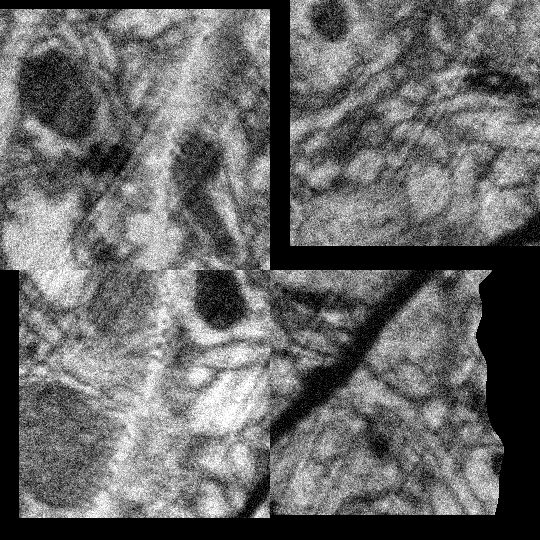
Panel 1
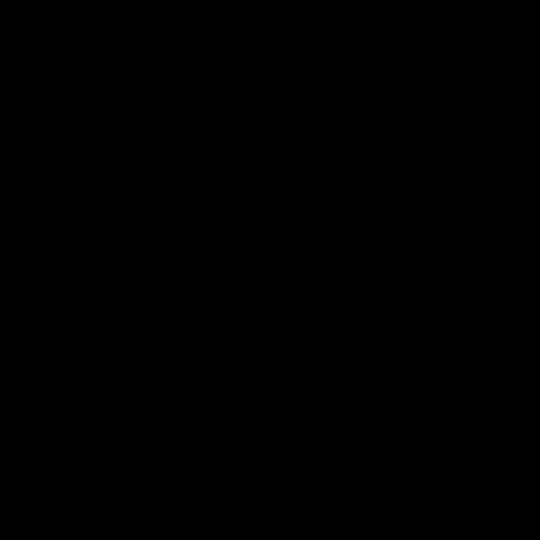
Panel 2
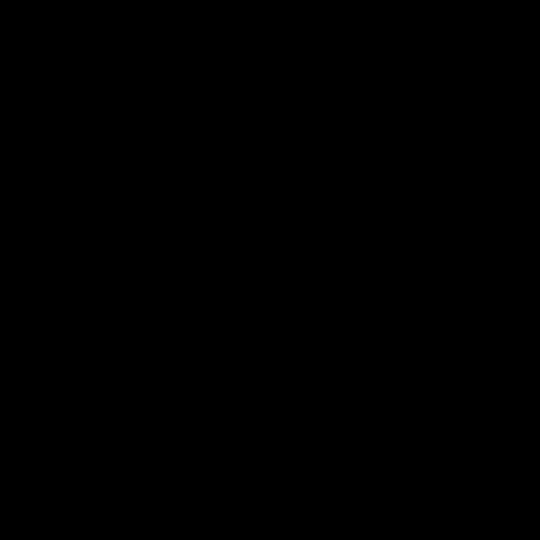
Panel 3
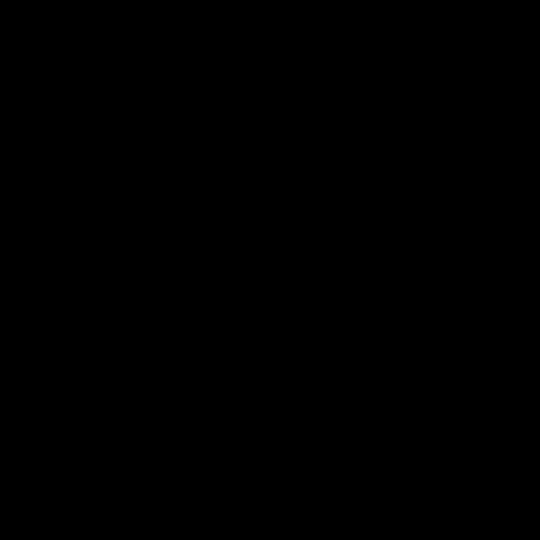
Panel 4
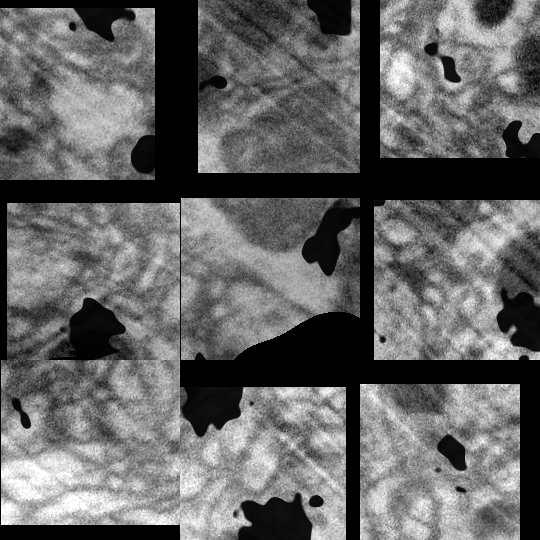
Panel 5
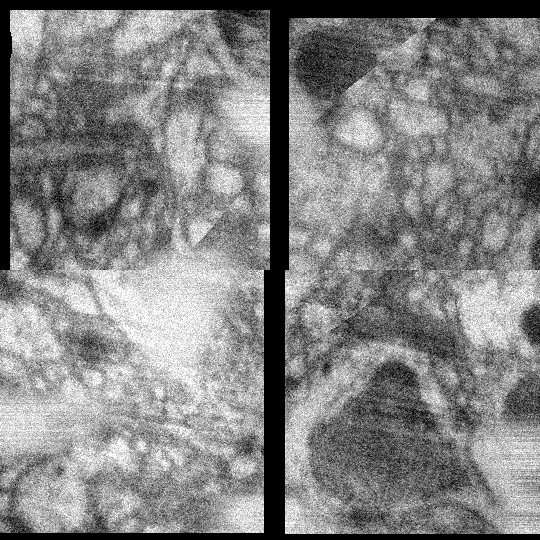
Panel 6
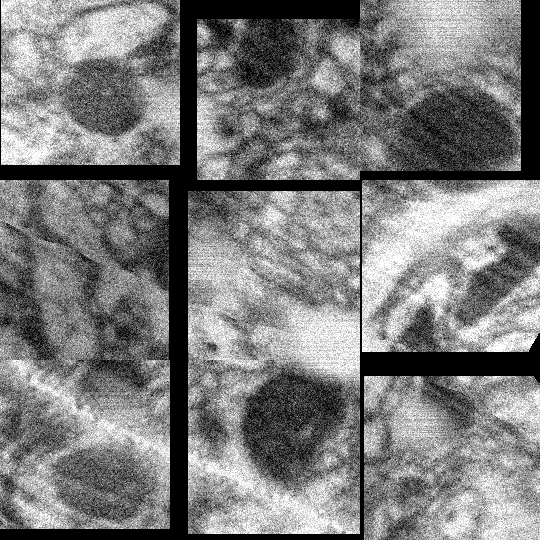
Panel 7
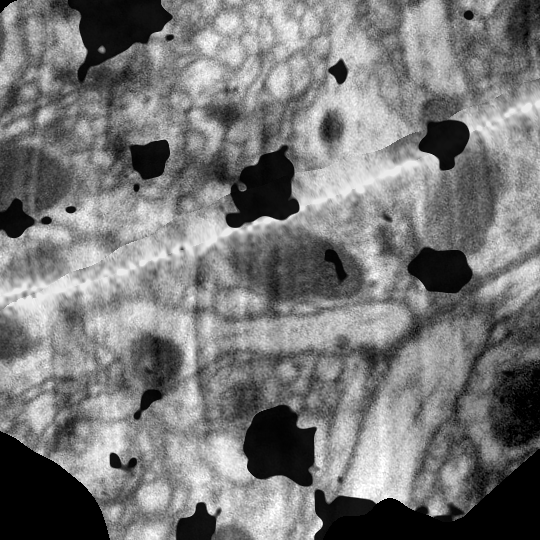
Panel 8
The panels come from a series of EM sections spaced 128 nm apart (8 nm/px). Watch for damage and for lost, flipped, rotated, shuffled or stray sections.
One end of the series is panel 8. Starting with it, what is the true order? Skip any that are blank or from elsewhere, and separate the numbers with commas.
8, 7, 1, 5, 6

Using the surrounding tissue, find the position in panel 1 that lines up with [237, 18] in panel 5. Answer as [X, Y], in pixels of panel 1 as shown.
[131, 324]

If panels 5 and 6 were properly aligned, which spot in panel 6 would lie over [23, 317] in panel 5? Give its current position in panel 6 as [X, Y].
[38, 166]

